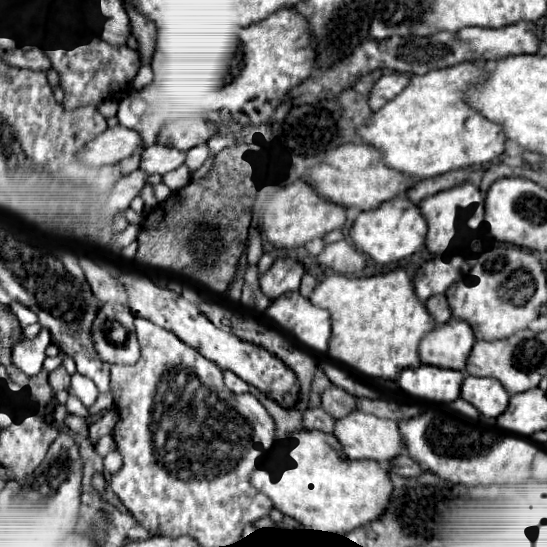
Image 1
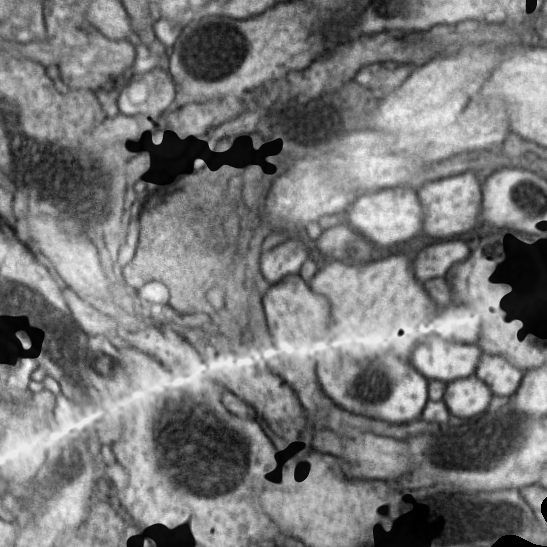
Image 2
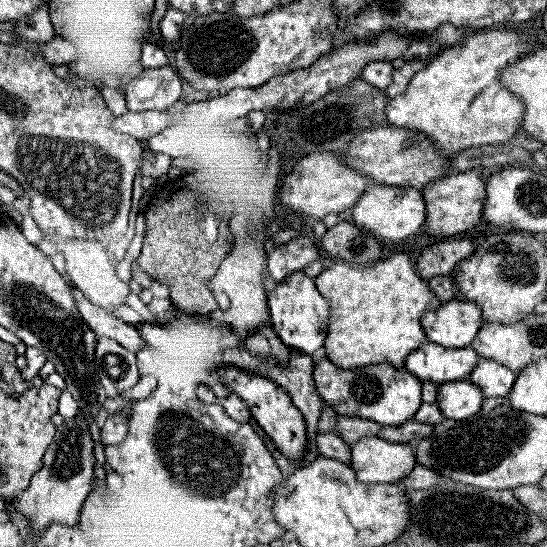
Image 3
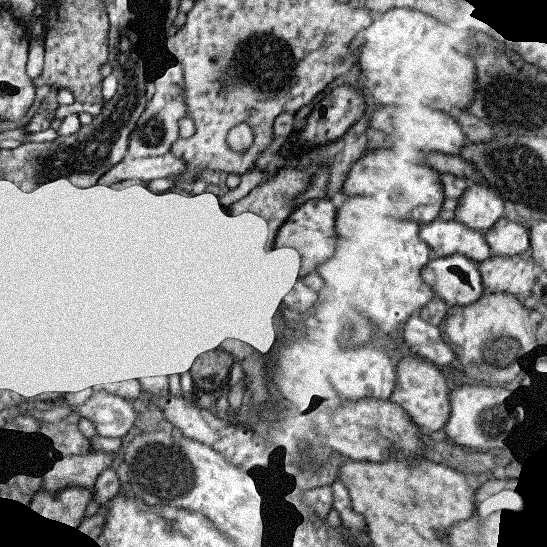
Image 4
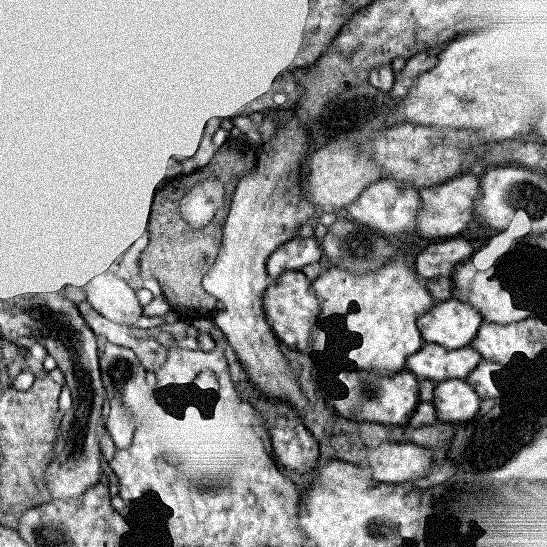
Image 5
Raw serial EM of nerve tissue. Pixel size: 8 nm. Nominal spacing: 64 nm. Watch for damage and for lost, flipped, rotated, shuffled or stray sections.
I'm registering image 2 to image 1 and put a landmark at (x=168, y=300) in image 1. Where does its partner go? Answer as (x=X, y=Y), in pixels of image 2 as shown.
(x=152, y=327)

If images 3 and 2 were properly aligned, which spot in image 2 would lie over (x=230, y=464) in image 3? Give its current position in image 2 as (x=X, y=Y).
(x=236, y=462)

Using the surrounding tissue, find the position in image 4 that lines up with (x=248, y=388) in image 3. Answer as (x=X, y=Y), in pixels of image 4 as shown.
(x=282, y=150)

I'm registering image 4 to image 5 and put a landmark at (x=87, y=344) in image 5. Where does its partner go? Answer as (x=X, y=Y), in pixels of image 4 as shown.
(x=115, y=149)

